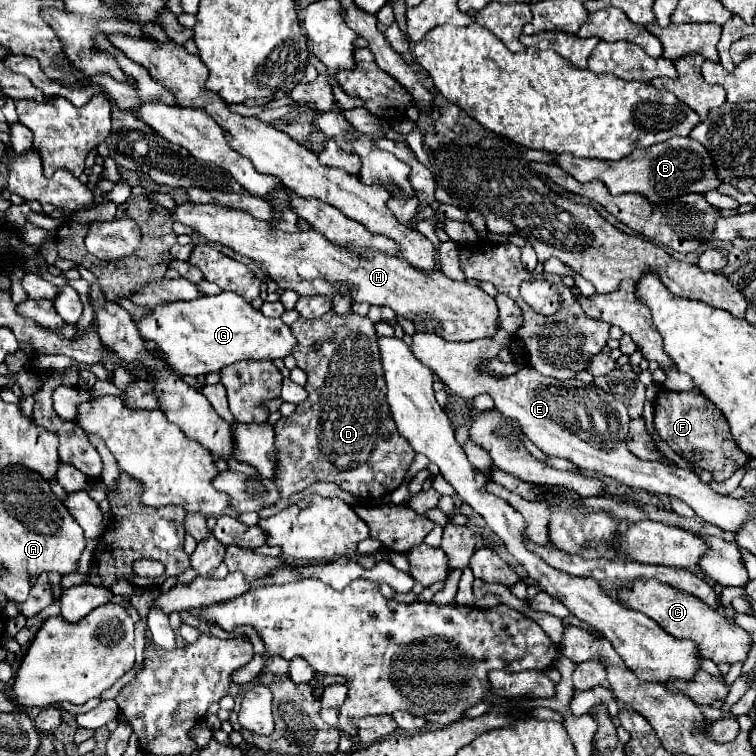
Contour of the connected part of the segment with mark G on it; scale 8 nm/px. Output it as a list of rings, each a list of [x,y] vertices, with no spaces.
[[[235,292],[159,304],[149,308],[141,318],[133,318],[133,322],[137,324],[141,338],[155,344],[161,358],[181,376],[219,372],[223,366],[239,360],[285,358],[295,348],[295,336],[281,318],[265,318]]]

